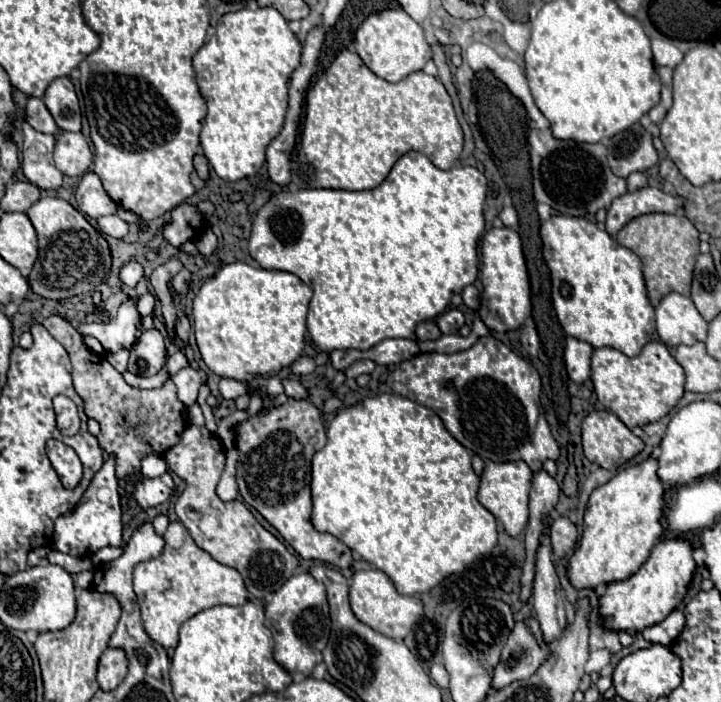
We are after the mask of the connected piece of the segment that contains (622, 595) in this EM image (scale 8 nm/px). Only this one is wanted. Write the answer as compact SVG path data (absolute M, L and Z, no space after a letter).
M663 539L651 551L651 557L623 581L607 585L601 597L601 615L605 623L613 623L615 631L643 631L645 627L661 623L687 595L695 571L693 547L687 539Z

